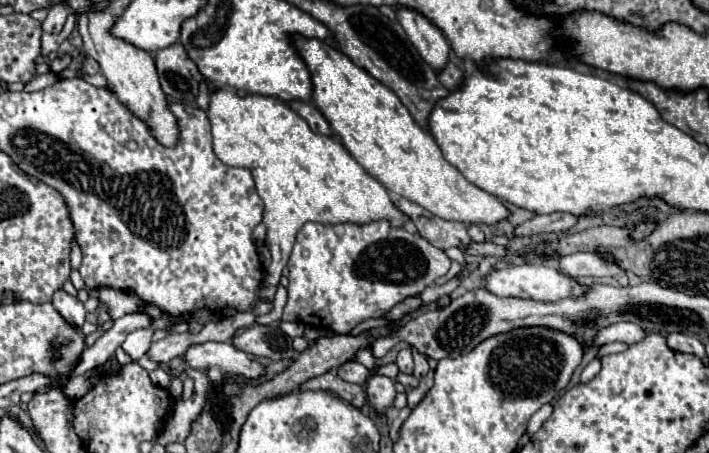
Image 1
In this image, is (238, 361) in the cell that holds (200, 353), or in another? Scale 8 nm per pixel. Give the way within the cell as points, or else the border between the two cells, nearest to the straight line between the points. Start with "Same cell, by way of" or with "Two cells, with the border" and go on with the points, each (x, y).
Same cell, by way of (219, 358)

